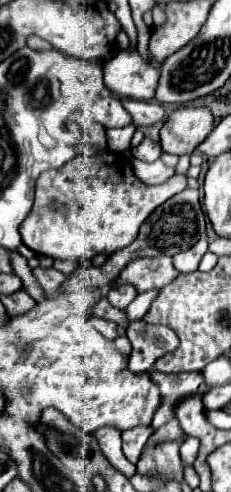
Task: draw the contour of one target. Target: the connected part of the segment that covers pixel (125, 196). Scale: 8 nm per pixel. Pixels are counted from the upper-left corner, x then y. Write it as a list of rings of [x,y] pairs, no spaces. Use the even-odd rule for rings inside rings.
[[[108,151],[108,155],[102,155],[102,157],[78,155],[68,165],[54,169],[54,171],[46,171],[38,177],[36,201],[34,201],[30,215],[20,225],[20,235],[22,235],[24,245],[28,245],[34,253],[46,255],[52,259],[80,261],[80,259],[92,259],[100,253],[110,257],[114,251],[128,247],[138,237],[142,223],[148,219],[148,215],[156,207],[160,207],[164,201],[168,201],[170,197],[174,197],[176,193],[180,193],[184,189],[186,189],[184,175],[174,175],[166,183],[160,183],[160,185],[152,185],[152,187],[144,185],[134,175],[126,157],[122,157],[120,153]],[[52,201],[58,201],[62,207],[58,211],[52,211],[52,207],[50,207]]]

